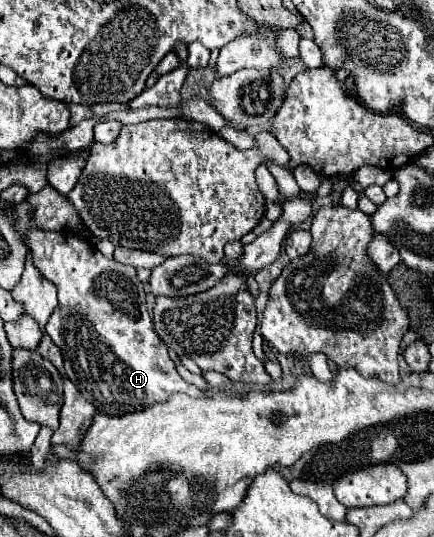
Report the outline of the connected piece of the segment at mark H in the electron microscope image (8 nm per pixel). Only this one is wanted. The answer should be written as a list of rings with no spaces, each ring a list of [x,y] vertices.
[[[30,228],[26,232],[26,246],[32,252],[32,264],[38,272],[50,280],[58,290],[58,306],[46,324],[46,334],[60,346],[64,356],[64,370],[68,378],[78,386],[82,396],[102,414],[126,414],[142,410],[154,402],[168,400],[174,392],[184,392],[194,398],[204,398],[206,392],[188,384],[176,370],[176,364],[168,356],[168,348],[152,328],[152,318],[146,310],[144,286],[136,276],[136,268],[106,258],[88,238],[64,230],[46,232]]]

